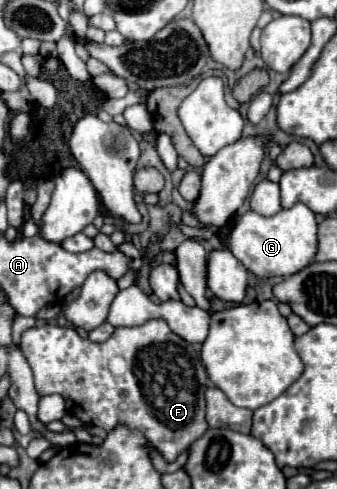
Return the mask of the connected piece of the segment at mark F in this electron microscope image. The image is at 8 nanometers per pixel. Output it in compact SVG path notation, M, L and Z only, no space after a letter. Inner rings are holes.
M149 320L143 326L133 328L115 328L113 336L103 344L81 338L75 328L61 328L45 322L21 334L21 352L33 370L33 382L39 396L61 394L67 412L107 432L111 432L117 424L141 432L145 440L151 442L151 446L161 452L167 462L173 462L183 450L193 444L193 440L201 438L207 430L203 398L207 388L205 366L195 348L177 334L173 334L165 320ZM115 360L121 360L121 370L113 368Z

